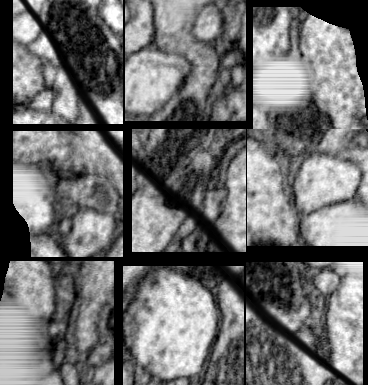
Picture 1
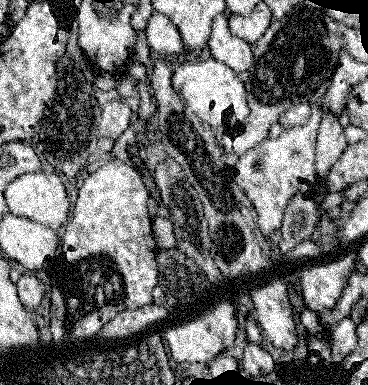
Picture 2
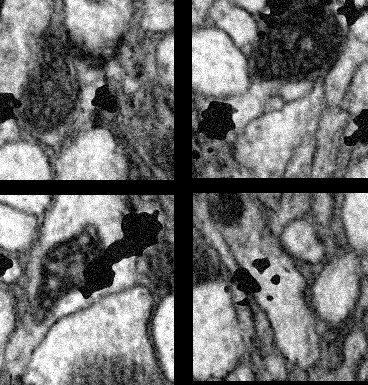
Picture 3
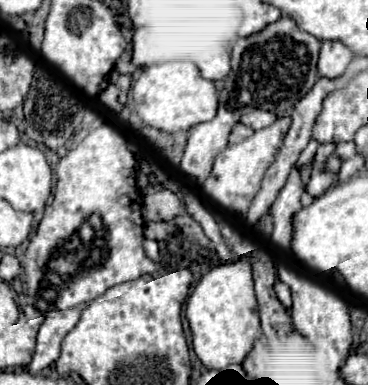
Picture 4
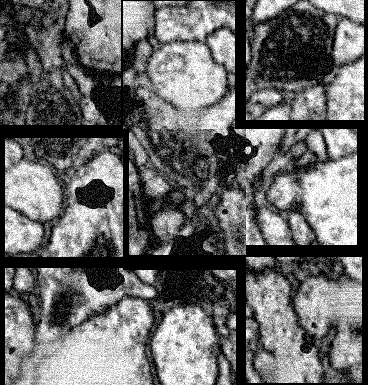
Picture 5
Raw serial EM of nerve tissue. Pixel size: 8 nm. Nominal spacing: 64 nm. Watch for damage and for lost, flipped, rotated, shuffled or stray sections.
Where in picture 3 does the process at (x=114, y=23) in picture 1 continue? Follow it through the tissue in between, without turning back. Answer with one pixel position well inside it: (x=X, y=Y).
(x=253, y=0)

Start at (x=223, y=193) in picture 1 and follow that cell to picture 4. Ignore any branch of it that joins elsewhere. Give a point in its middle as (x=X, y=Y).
(x=165, y=206)

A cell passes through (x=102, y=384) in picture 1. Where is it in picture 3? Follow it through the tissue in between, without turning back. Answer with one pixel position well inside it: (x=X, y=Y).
(x=274, y=367)

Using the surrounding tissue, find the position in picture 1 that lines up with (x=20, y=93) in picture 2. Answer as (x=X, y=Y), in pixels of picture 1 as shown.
(x=350, y=94)

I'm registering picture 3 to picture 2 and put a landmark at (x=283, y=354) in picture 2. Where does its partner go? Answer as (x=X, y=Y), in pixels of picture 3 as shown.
(x=296, y=364)

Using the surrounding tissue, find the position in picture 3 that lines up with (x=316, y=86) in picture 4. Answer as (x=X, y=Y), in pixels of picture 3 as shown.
(x=346, y=56)

